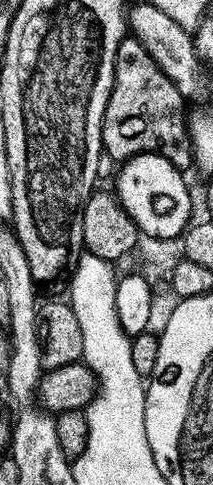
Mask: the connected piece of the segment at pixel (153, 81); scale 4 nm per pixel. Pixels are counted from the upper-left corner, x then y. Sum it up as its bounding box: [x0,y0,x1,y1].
[103,37,194,173]

